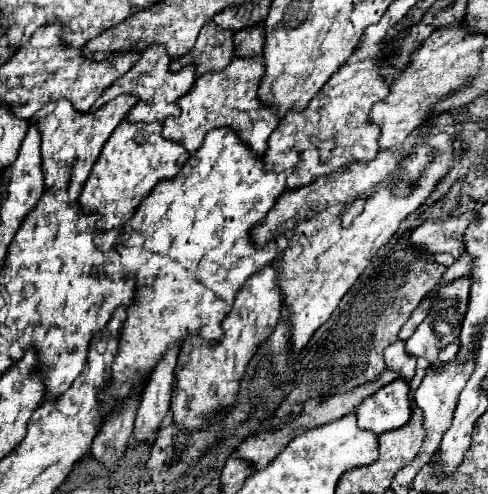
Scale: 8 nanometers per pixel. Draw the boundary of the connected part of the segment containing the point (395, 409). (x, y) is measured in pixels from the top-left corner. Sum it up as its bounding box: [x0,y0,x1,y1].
[356,378,410,436]

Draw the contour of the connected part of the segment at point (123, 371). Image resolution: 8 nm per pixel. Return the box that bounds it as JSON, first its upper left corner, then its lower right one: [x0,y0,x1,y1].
[100,128,292,414]

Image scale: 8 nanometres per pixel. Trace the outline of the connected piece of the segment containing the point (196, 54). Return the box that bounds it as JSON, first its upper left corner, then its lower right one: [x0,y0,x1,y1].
[180,22,234,76]

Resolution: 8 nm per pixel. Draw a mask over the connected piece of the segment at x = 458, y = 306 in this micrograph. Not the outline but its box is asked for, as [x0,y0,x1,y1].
[406,276,468,364]

